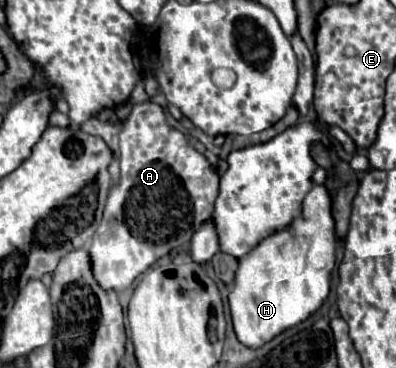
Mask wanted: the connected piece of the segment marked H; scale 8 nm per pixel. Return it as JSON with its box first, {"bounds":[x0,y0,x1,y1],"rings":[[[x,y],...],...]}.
{"bounds":[228,185,336,347],"rings":[[[314,185],[304,197],[302,209],[304,213],[286,229],[272,233],[254,251],[240,257],[228,301],[234,331],[248,347],[260,347],[284,329],[308,319],[330,293],[330,271],[336,263],[336,229],[328,189]]]}

